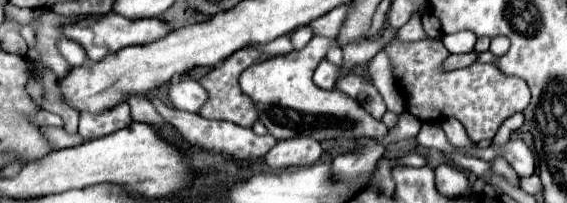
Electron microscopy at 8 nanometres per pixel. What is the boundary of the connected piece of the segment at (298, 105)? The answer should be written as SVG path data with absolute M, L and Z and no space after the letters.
M313 37L307 47L301 51L293 51L289 55L279 55L275 59L267 59L243 71L239 85L245 95L249 95L259 111L261 123L267 131L283 141L293 137L311 137L315 141L327 139L361 139L361 137L383 137L389 129L373 119L357 101L343 95L341 91L323 91L313 83L313 73L327 51L337 47L337 39Z

